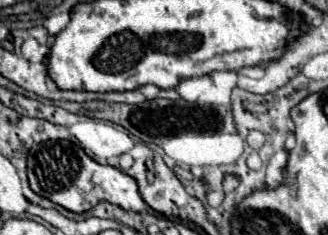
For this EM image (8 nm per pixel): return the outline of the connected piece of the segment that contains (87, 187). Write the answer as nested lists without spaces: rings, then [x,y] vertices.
[[[48,140],[36,144],[32,148],[32,154],[28,156],[28,180],[30,188],[36,194],[72,212],[88,212],[100,200],[108,200],[112,204],[122,206],[124,210],[154,214],[154,210],[140,198],[134,178],[114,166],[102,166],[94,162],[78,144],[70,140]]]

